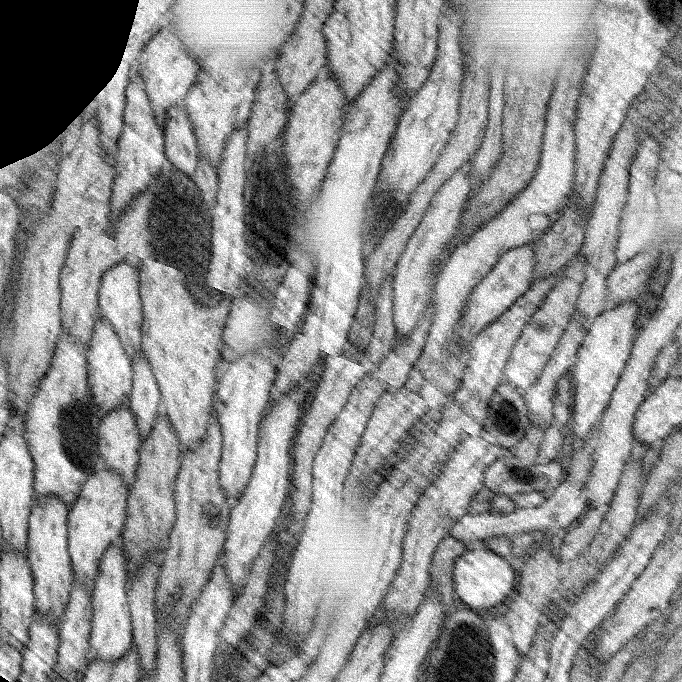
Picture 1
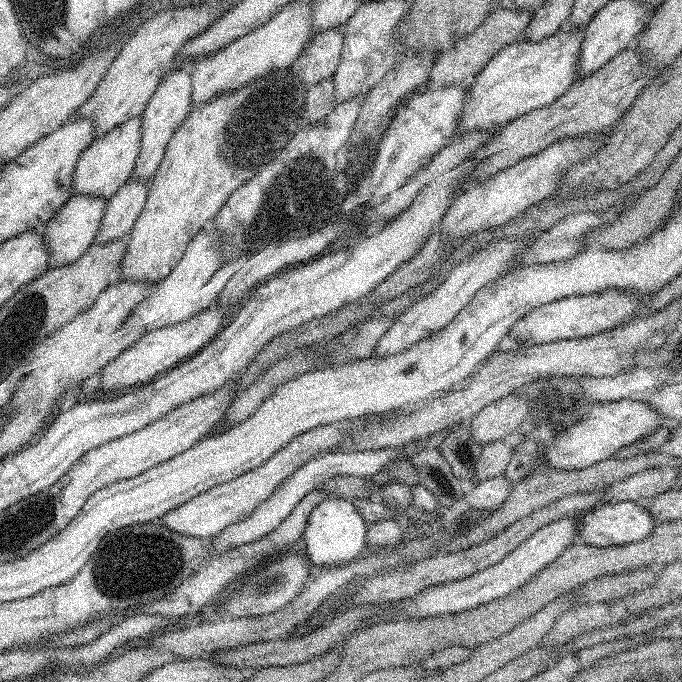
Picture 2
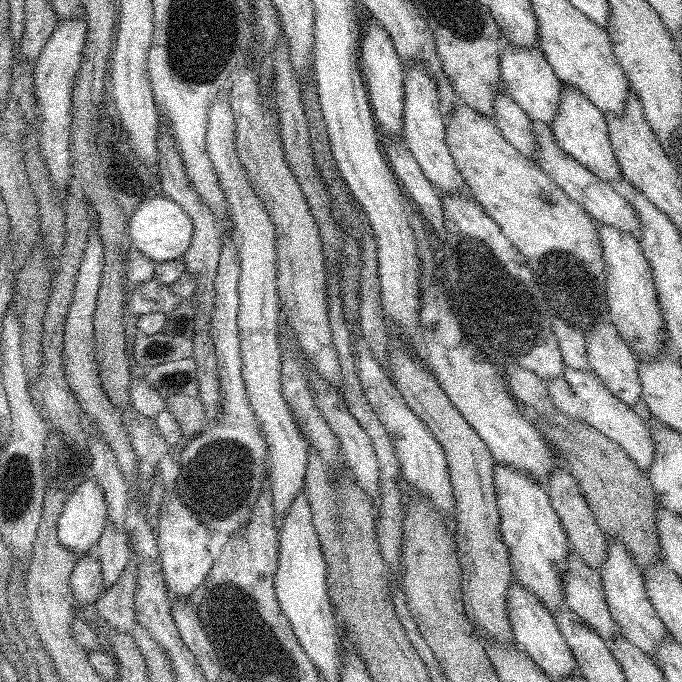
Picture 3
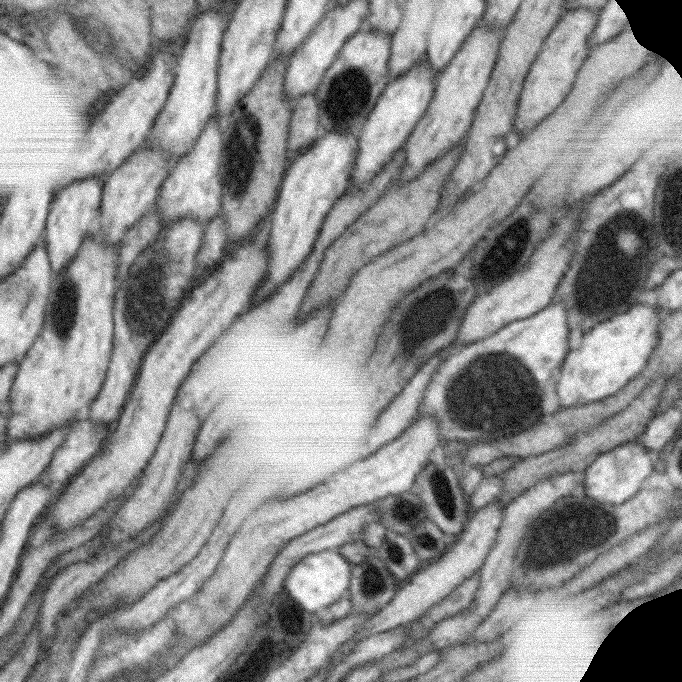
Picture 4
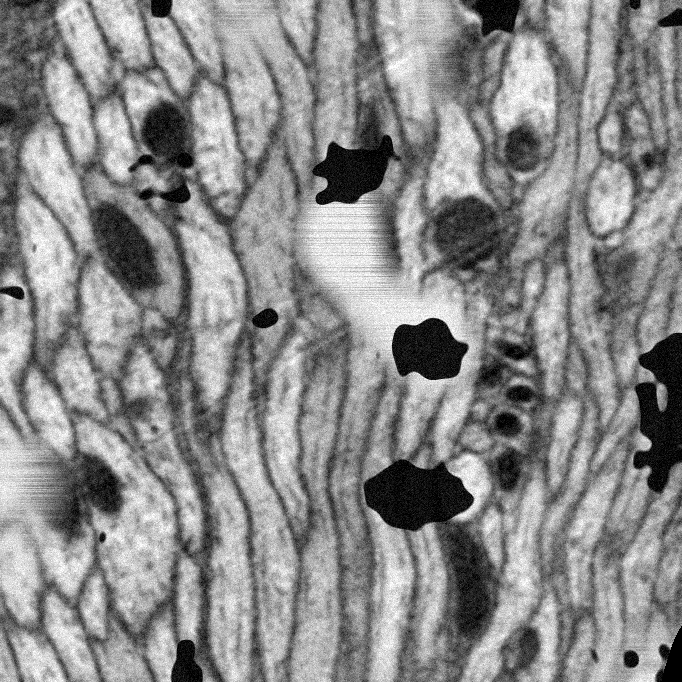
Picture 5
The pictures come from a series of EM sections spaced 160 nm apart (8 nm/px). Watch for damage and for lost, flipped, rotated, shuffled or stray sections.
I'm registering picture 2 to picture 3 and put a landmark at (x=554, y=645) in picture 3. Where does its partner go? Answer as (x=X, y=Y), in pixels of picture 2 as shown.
(x=586, y=51)

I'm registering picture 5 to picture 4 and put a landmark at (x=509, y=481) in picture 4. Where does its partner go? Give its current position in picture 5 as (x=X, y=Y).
(x=531, y=290)

